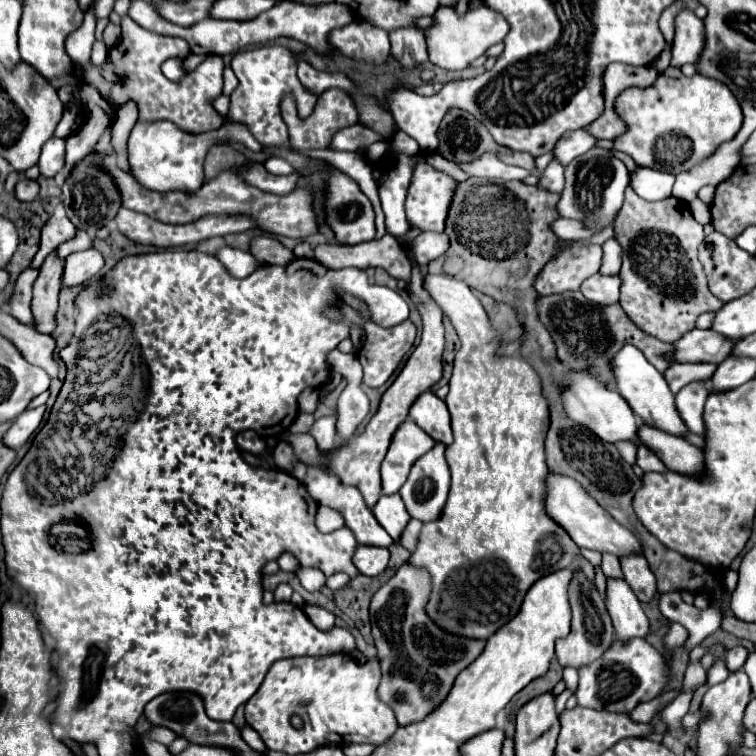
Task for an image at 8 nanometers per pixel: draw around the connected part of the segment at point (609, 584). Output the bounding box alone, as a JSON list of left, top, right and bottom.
[606,577,650,639]

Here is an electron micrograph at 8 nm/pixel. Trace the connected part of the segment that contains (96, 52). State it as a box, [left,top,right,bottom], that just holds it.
[91,40,107,65]

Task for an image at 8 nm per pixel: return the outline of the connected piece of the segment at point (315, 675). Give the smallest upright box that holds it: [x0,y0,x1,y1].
[246,653,398,755]

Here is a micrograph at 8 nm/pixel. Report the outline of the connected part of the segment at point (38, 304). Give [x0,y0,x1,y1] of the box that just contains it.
[32,251,64,335]

